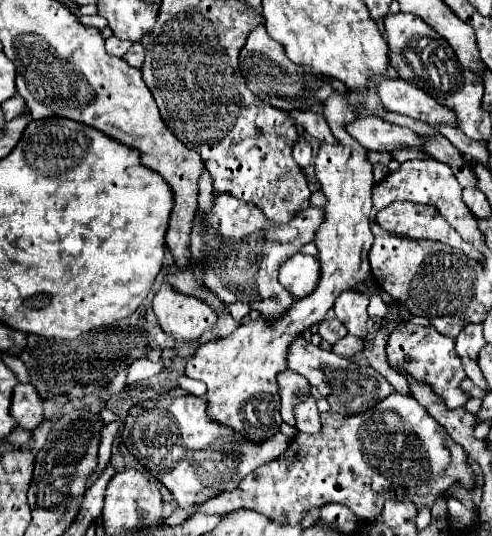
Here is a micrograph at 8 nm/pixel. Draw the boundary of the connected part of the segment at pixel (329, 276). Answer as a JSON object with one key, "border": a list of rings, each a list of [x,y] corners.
{"border":[[[329,98],[325,102],[325,120],[329,122],[339,144],[321,144],[315,158],[315,176],[321,184],[321,192],[327,198],[323,208],[325,220],[313,238],[313,244],[319,250],[317,260],[321,266],[321,276],[315,290],[305,298],[297,298],[293,306],[279,318],[267,320],[265,316],[259,316],[257,320],[241,324],[233,334],[221,340],[201,344],[195,356],[187,360],[185,374],[207,384],[209,416],[255,442],[271,438],[275,432],[279,432],[283,422],[279,414],[281,398],[275,378],[279,372],[287,370],[289,346],[311,326],[325,320],[325,314],[329,308],[333,308],[335,298],[343,290],[351,290],[361,284],[377,286],[367,260],[367,252],[373,244],[373,232],[369,228],[373,164],[367,160],[367,152],[361,150],[361,146],[357,146],[349,134],[345,134],[343,122],[351,122],[357,118],[357,114],[347,106],[347,102],[343,102],[345,98]]]}

